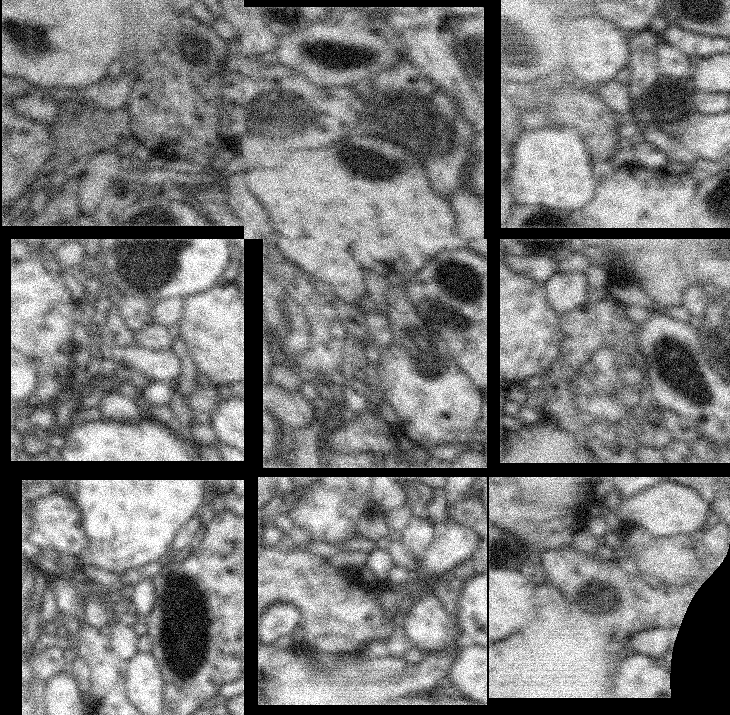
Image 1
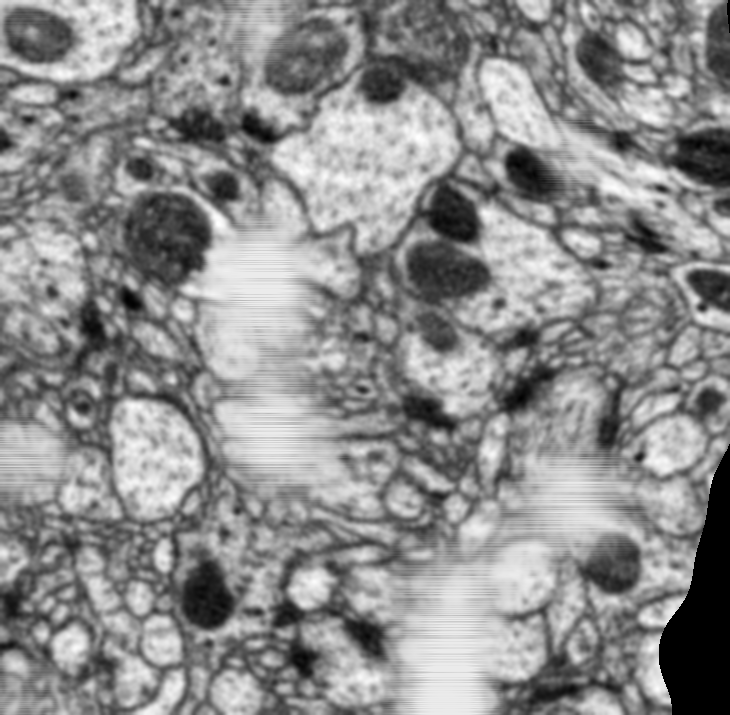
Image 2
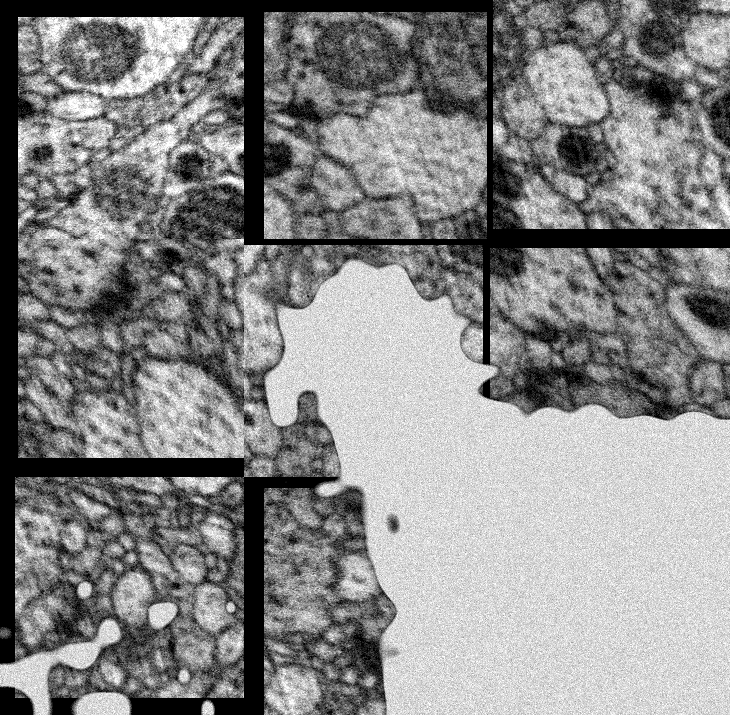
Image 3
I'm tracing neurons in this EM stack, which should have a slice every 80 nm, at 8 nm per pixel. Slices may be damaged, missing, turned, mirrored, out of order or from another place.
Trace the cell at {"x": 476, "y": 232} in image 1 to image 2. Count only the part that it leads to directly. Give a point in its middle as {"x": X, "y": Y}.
{"x": 477, "y": 128}

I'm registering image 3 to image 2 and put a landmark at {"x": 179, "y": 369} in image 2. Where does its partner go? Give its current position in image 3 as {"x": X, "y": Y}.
{"x": 219, "y": 334}

